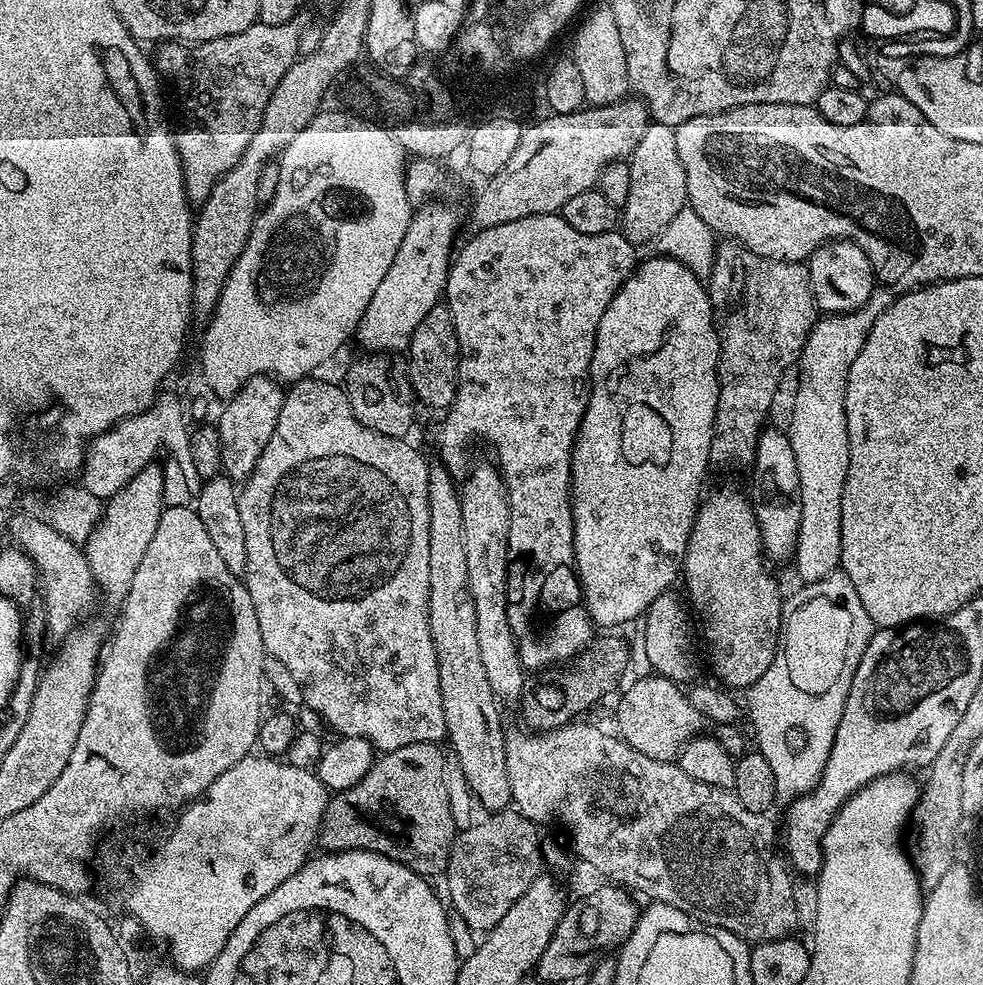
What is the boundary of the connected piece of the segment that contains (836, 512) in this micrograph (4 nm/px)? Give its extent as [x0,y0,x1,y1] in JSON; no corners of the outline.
[786,287,893,585]

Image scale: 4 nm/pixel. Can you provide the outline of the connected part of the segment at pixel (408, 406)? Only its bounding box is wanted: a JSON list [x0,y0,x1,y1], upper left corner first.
[342,352,418,437]

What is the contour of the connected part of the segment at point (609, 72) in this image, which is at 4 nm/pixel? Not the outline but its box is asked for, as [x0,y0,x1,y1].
[572,5,630,106]

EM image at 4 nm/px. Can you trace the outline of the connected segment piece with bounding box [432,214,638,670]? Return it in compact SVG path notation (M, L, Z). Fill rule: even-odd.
M559 214L545 215L545 216L528 216L518 218L518 222L502 222L502 226L490 226L489 228L481 228L464 244L464 249L455 253L454 259L448 269L448 281L444 287L444 296L446 297L446 305L453 322L455 324L455 330L457 334L457 340L459 342L460 360L458 366L458 378L457 378L457 394L450 408L445 411L444 418L440 419L436 426L432 430L432 440L436 446L436 450L441 458L439 460L441 465L447 469L453 476L463 475L468 468L466 466L468 462L468 448L470 444L476 440L486 442L492 446L496 458L498 461L501 476L504 479L505 488L508 493L508 509L512 512L510 518L510 526L508 527L508 555L513 561L521 560L524 564L516 564L516 562L509 563L508 566L508 609L506 610L506 618L510 622L510 630L514 634L514 642L516 643L516 649L518 650L518 658L520 659L520 665L525 670L539 670L542 668L550 668L553 666L563 665L565 662L571 661L578 653L584 648L588 647L594 639L594 625L591 616L588 614L588 609L584 607L582 603L582 593L580 591L580 578L576 575L574 558L574 518L572 517L572 497L571 497L571 474L572 474L572 447L575 444L576 431L580 426L581 418L584 416L585 406L587 404L587 395L584 393L586 384L581 379L587 377L588 368L592 365L592 355L594 354L594 346L596 345L596 331L598 330L598 322L602 322L602 314L606 314L606 306L610 306L610 302L614 298L614 294L618 294L618 290L628 280L628 277L632 275L636 270L638 263L638 257L636 257L637 249L634 247L631 240L625 238L623 231L617 230L615 232L607 232L606 234L578 234L578 230L574 230L574 226L570 226L570 222L566 222Z

